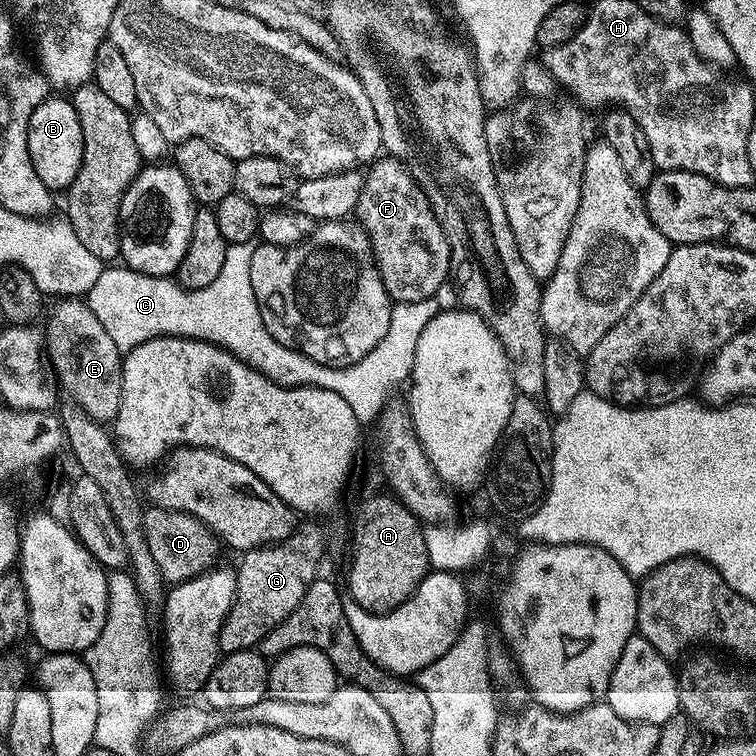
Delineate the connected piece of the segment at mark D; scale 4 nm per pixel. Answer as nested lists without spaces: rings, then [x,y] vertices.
[[[148,506],[144,510],[144,533],[146,546],[150,546],[150,554],[154,554],[154,562],[158,562],[161,581],[175,586],[193,580],[209,571],[217,563],[216,555],[222,549],[222,540],[211,528],[208,528],[197,516],[179,512],[173,508]]]

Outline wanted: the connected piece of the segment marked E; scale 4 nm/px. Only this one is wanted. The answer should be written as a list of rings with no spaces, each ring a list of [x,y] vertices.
[[[64,298],[52,312],[52,317],[48,320],[48,328],[52,331],[52,364],[55,379],[59,387],[68,391],[67,399],[71,403],[82,406],[90,418],[101,422],[115,421],[118,410],[122,406],[122,353],[118,346],[114,346],[114,341],[110,339],[110,334],[94,318],[94,310],[80,298]]]

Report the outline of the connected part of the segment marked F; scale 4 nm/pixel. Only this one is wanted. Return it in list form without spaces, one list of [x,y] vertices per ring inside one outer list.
[[[377,158],[364,172],[364,189],[356,203],[354,213],[364,233],[368,235],[368,242],[372,247],[372,257],[380,271],[382,282],[388,291],[388,297],[393,302],[405,304],[406,302],[422,302],[426,298],[436,296],[444,280],[449,279],[452,267],[452,247],[448,245],[446,234],[426,198],[407,168],[395,158]]]

